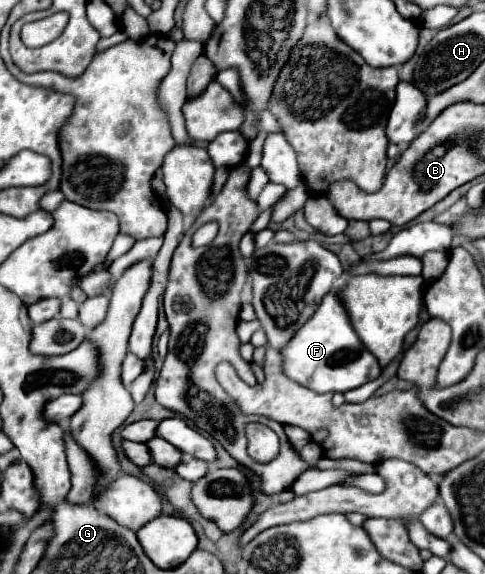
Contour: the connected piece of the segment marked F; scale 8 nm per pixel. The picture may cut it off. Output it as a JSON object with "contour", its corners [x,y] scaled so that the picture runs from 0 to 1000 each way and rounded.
{"contour":[[[676,510],[652,538],[652,545],[639,552],[639,559],[631,559],[631,566],[614,573],[602,594],[590,598],[590,608],[577,611],[581,646],[602,664],[614,664],[635,678],[647,678],[652,685],[709,685],[775,660],[788,650],[788,639],[775,629],[775,622],[746,605],[746,594],[738,591],[718,559],[713,538],[689,510]]]}

